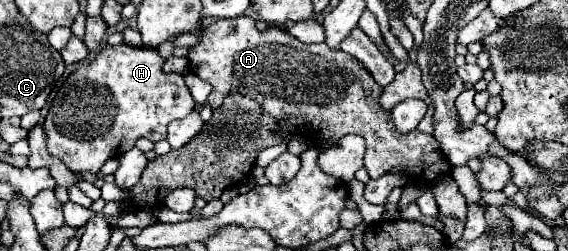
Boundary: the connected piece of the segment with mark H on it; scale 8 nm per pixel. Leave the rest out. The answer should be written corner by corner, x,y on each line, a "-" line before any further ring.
103,45
95,55
79,63
63,87
59,89
53,105
43,121
43,131
47,135
49,155
61,159
73,173
99,173
107,159
117,159
127,153
139,137
153,143
167,137
167,125
175,119
183,119
195,109
191,91
187,89
181,73
165,73
165,59
153,47
131,47
131,45

